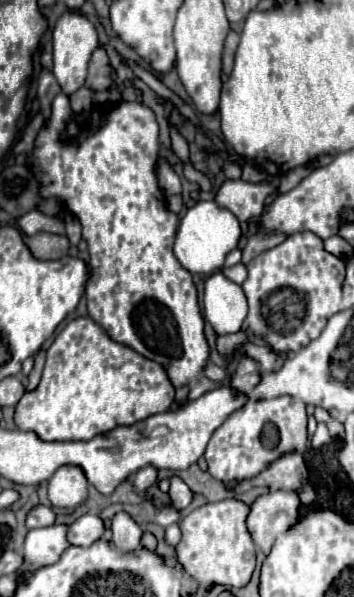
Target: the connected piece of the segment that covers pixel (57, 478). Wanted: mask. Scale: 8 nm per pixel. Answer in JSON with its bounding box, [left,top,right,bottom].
[49,466,87,508]

